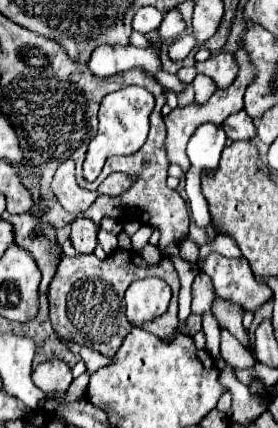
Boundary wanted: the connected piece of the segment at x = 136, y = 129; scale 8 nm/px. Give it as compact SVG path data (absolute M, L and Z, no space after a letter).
M137 85L109 93L101 101L99 131L97 131L95 139L89 143L89 151L87 151L87 157L85 157L85 163L83 163L83 177L85 177L87 183L91 183L101 173L101 167L105 165L105 161L109 157L113 157L113 155L133 155L143 147L145 137L149 133L151 111L153 111L153 95L149 91L145 91L143 87L137 87Z

